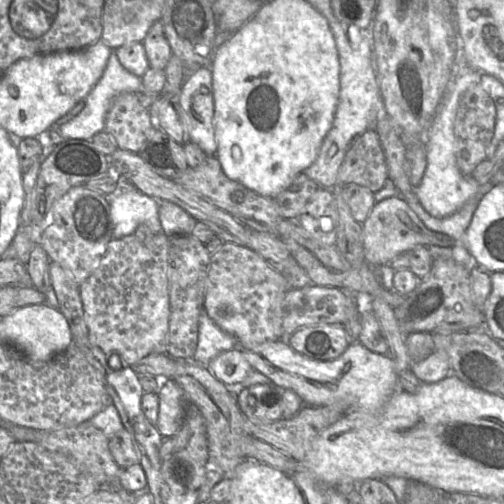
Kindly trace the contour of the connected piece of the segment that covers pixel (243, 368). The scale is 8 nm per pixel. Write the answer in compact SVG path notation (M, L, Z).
M239 346L223 352L207 365L209 371L231 388L238 388L242 381L254 371Z

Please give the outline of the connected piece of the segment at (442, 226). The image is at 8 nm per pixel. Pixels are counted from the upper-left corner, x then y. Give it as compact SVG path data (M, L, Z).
M491 182L480 185L476 196L467 201L457 212L444 218L430 215L419 202L416 191L415 193L403 193L399 190L400 196L395 197L401 197L407 202L428 229L452 237L456 244L464 244L467 229L482 197L494 186L496 185L493 185Z

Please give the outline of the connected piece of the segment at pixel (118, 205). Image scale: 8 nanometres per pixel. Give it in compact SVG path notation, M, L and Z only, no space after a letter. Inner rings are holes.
M129 190L111 198L109 206L113 239L133 234L140 224L147 225L152 233L162 232L158 216L159 201L152 197Z

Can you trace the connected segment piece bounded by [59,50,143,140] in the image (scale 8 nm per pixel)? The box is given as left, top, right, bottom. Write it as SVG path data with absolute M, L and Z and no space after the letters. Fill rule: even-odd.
M112 50L102 76L85 98L85 106L81 112L59 127L59 133L64 140L92 140L92 137L104 130L106 114L112 101L122 93L134 93L142 88L141 78L127 71L119 62L117 54Z

